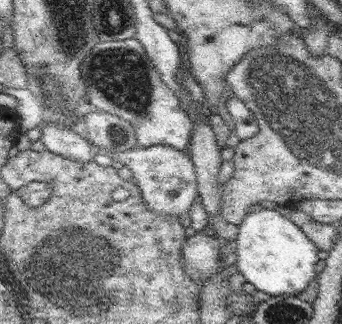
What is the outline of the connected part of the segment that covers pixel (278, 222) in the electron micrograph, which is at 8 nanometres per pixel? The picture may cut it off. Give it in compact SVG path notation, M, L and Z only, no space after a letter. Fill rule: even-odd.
M281 206L277 209L262 208L260 211L250 212L240 223L236 239L235 253L238 256L235 265L245 281L252 283L256 290L270 294L270 296L296 296L306 290L316 276L316 263L322 256L316 244L296 225L287 214L287 208Z

